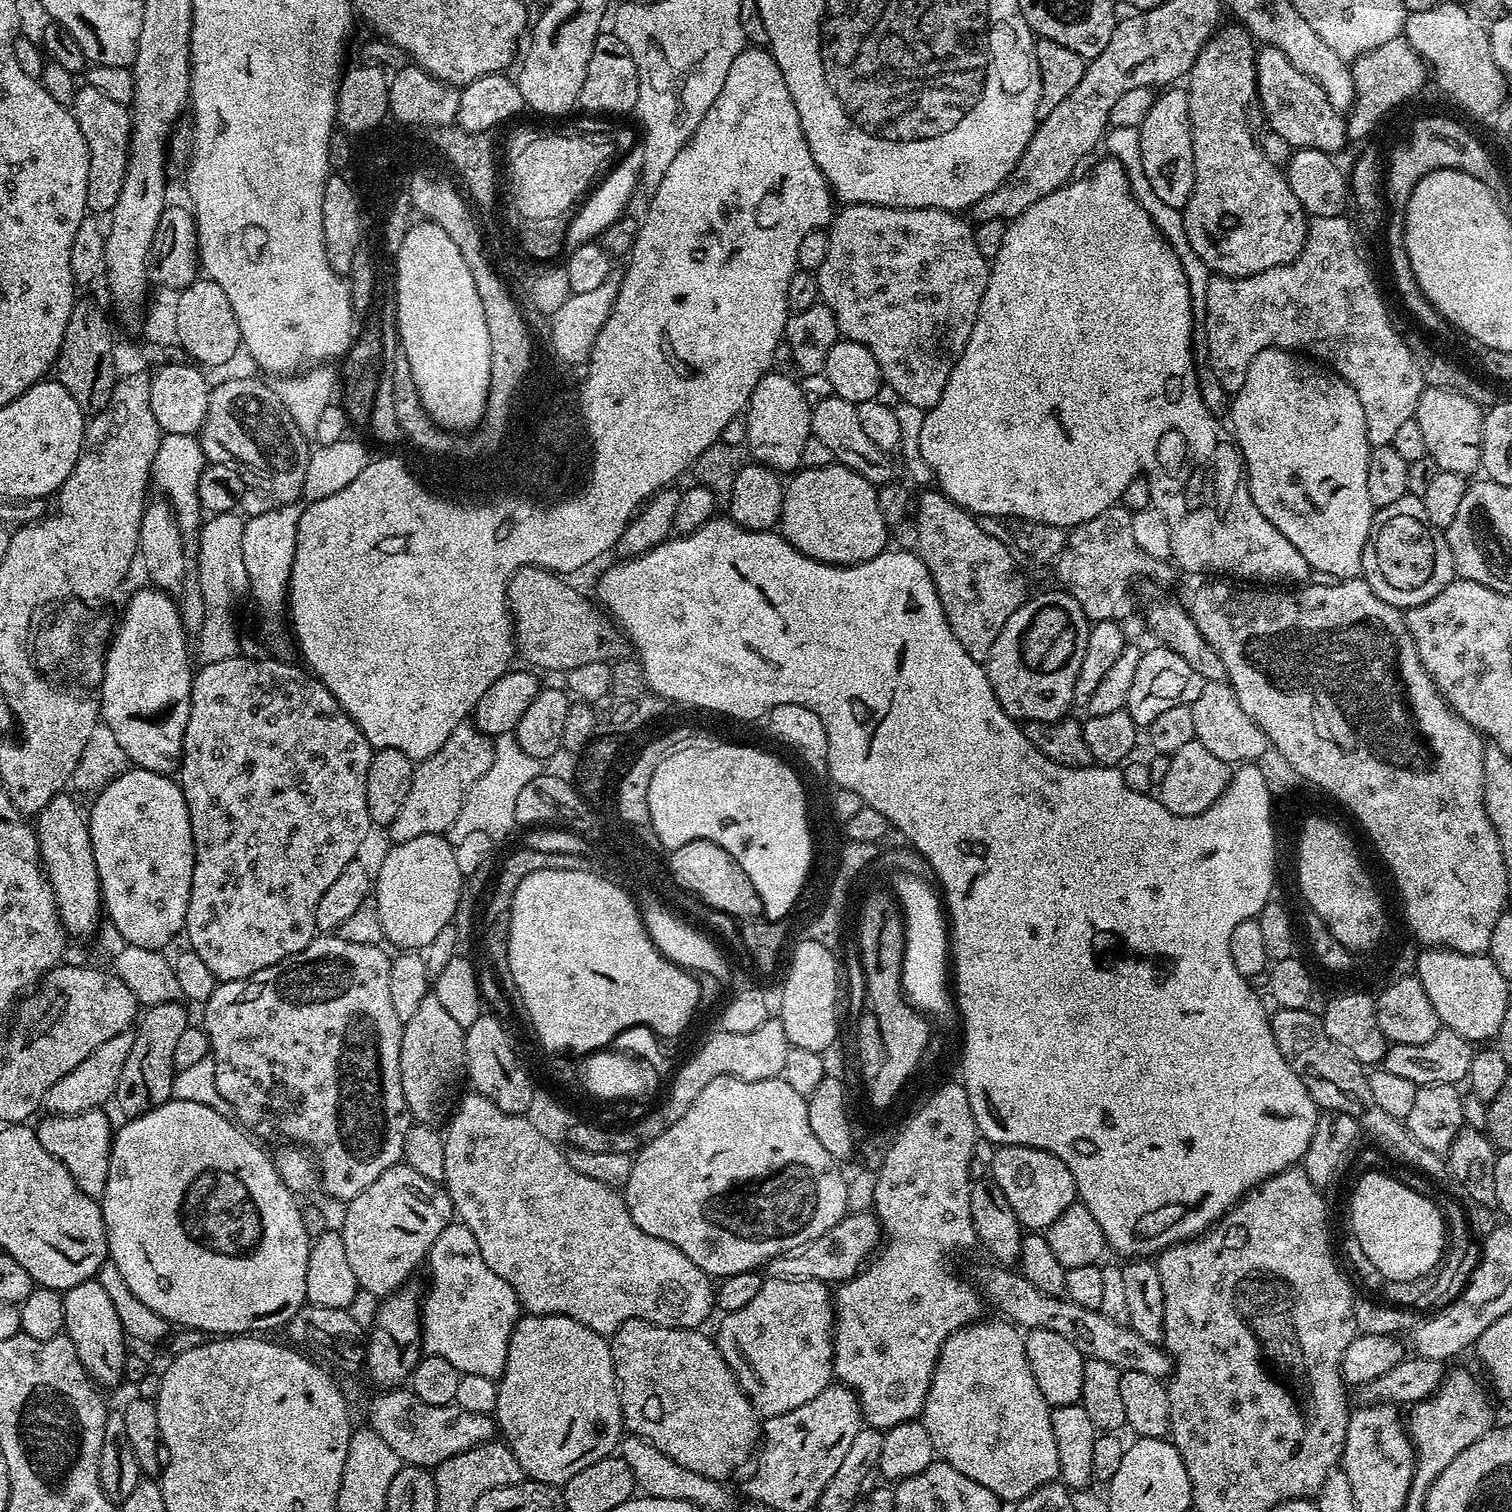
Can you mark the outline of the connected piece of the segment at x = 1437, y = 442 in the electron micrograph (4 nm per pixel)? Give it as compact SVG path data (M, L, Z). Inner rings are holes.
M1425 387L1416 403L1415 417L1422 426L1422 438L1426 438L1428 455L1438 462L1446 472L1457 472L1467 477L1481 467L1480 440L1484 437L1484 412L1481 405L1475 404L1457 392Z

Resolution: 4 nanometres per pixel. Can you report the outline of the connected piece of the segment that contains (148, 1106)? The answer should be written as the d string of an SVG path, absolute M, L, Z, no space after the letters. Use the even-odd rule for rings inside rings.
M175 1001L154 1004L145 1011L148 1012L145 1016L143 1013L139 1017L134 1028L130 1054L126 1057L126 1066L122 1066L114 1097L114 1105L124 1118L143 1116L145 1112L153 1112L158 1106L173 1099L172 1087L177 1074L174 1046L177 1045L182 1030L190 1026L190 1020L180 1006Z

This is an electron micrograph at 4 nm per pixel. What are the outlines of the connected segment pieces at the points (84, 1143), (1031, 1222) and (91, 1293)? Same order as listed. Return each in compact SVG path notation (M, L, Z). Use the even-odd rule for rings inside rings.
M103 1111L79 1112L76 1116L45 1115L44 1121L36 1128L38 1142L42 1142L44 1149L55 1160L66 1166L74 1182L87 1196L93 1198L103 1197L108 1181L108 1171L112 1161L112 1142L114 1128L108 1125Z
M1005 1144L992 1156L991 1179L1000 1187L1004 1203L1028 1230L1046 1230L1071 1204L1077 1203L1076 1183L1068 1167L1054 1154L1025 1144Z
M93 1278L67 1289L63 1293L63 1298L64 1332L74 1342L79 1361L82 1362L88 1376L93 1383L101 1387L121 1383L128 1347L118 1314L115 1313L114 1304L107 1297L106 1290Z

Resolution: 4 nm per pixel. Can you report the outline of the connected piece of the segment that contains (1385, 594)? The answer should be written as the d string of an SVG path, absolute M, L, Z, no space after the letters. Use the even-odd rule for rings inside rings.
M1403 496L1390 506L1375 509L1360 566L1362 578L1374 594L1399 610L1424 604L1454 579L1448 537L1428 521L1419 496Z

